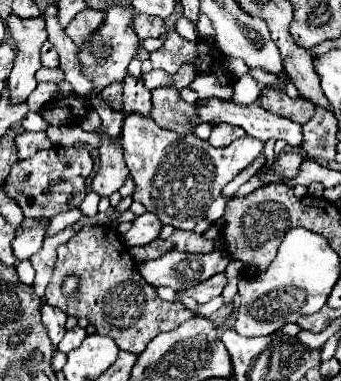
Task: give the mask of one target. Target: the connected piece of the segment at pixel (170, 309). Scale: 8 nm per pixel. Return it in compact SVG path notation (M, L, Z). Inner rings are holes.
M111 226L83 228L67 244L61 244L57 248L57 254L59 256L55 262L55 270L45 290L47 302L63 310L67 316L85 316L89 322L95 324L99 334L113 338L119 350L141 354L143 346L149 344L159 332L169 332L185 320L201 316L195 310L187 310L179 302L161 300L157 296L157 290L141 278L133 258L127 252L127 246L121 242L121 236ZM67 276L77 276L79 288L75 294L63 296L61 286Z

